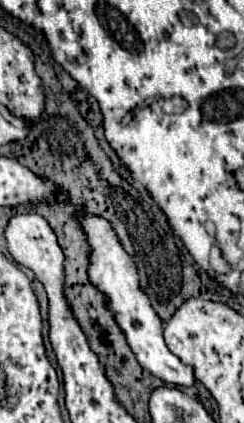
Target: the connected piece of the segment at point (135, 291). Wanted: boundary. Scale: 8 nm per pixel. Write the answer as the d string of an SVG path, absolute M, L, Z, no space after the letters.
M77 207L75 215L81 215L81 227L89 243L89 281L99 293L105 295L109 311L113 313L113 319L119 325L119 329L125 333L127 343L133 349L139 365L169 385L193 385L193 369L183 365L181 359L167 349L163 339L163 323L159 315L155 315L155 309L151 307L147 293L143 291L143 287L139 287L139 271L135 271L135 263L131 263L131 257L127 255L127 251L123 251L119 237L115 235L115 231L111 231L111 223L107 223L107 219L99 219L97 215L87 215L83 207Z

